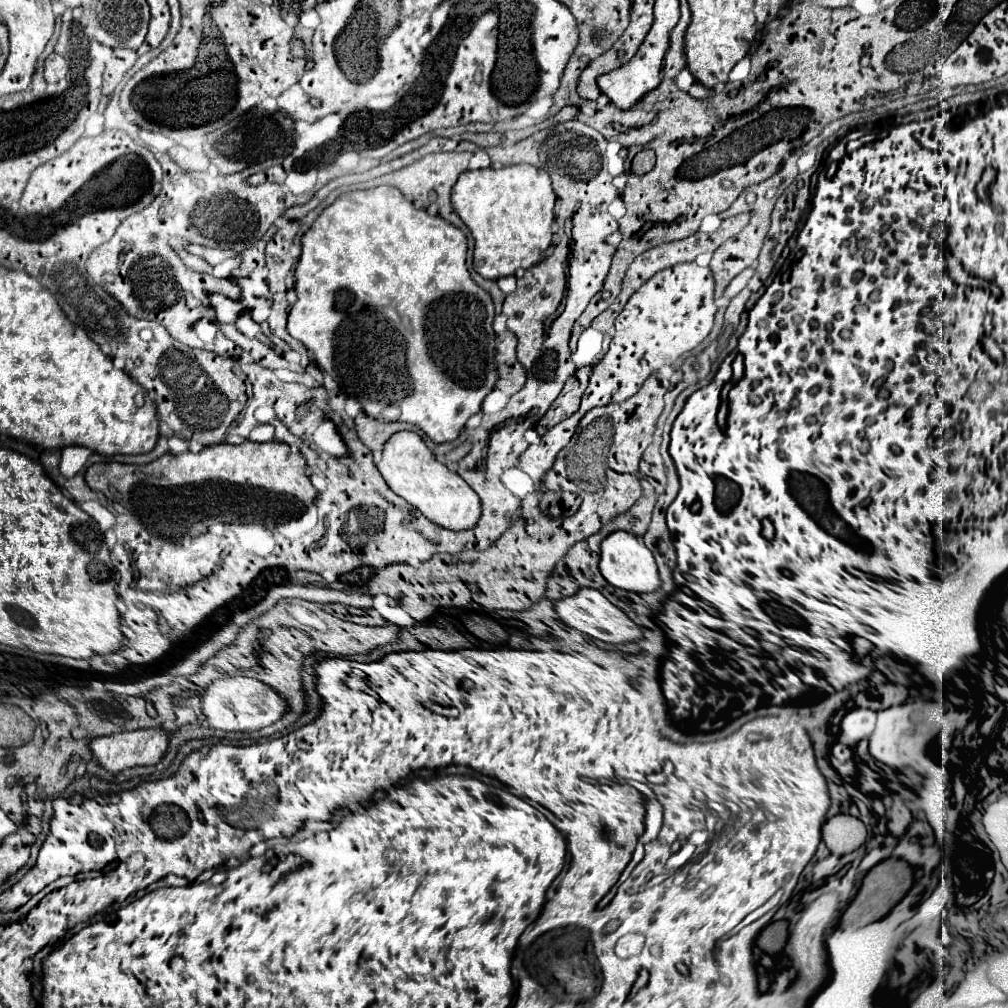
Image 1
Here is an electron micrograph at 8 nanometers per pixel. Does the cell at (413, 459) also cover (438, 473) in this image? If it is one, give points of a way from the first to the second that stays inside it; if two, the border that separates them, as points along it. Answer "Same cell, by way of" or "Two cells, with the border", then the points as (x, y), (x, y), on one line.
Same cell, by way of (425, 466)

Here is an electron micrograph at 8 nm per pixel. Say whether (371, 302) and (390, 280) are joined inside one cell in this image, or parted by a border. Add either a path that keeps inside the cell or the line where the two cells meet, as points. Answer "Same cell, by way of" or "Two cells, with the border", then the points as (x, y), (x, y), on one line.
Same cell, by way of (383, 291)

